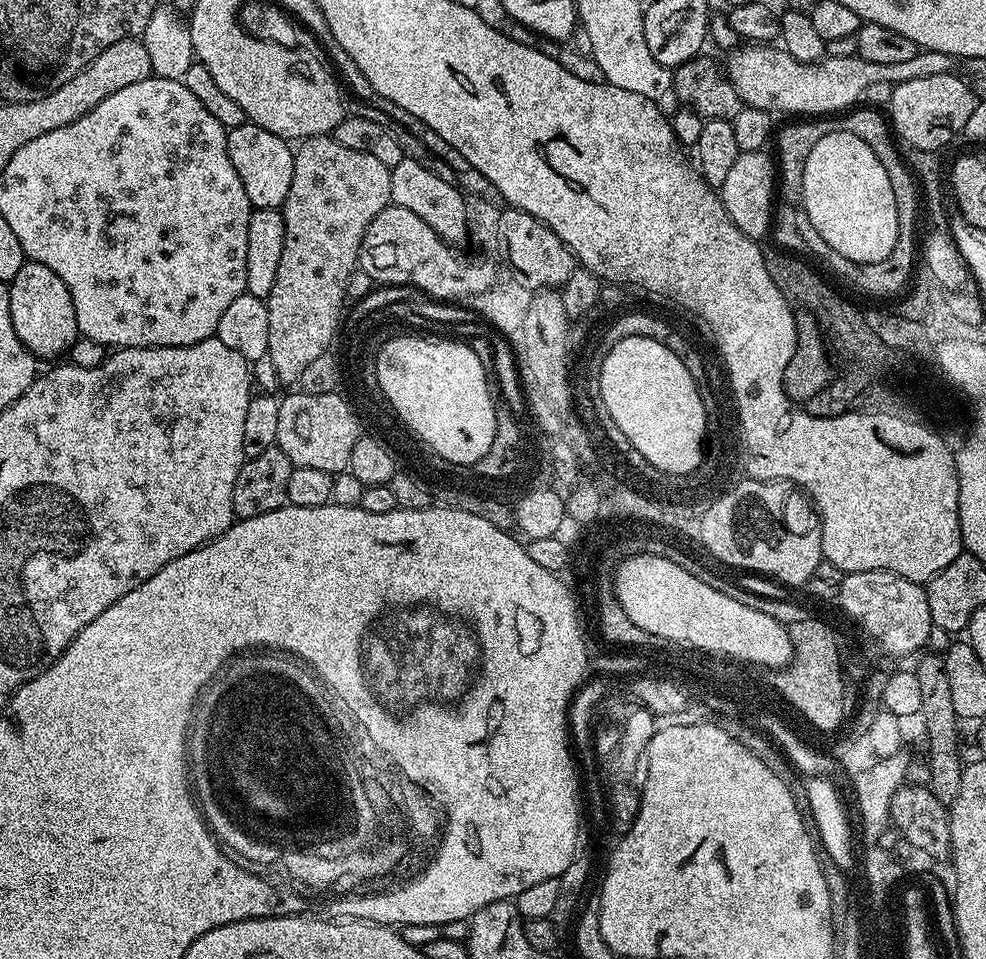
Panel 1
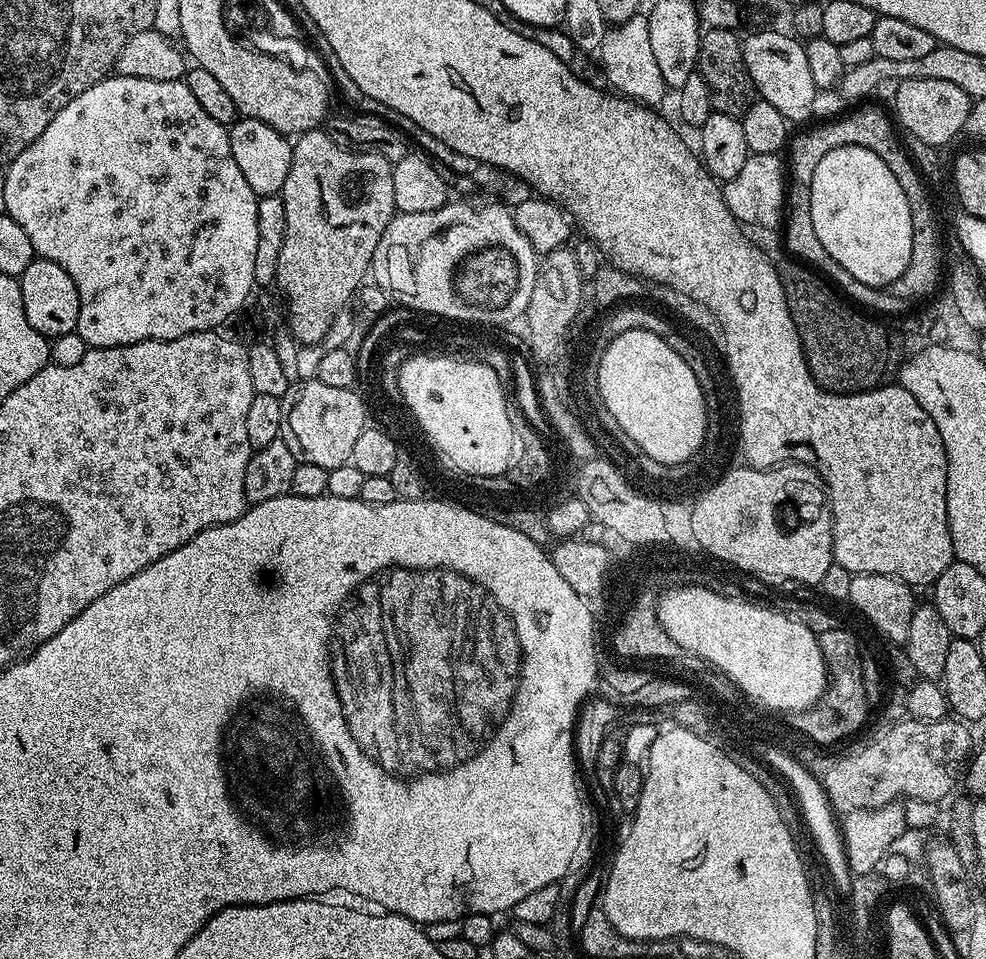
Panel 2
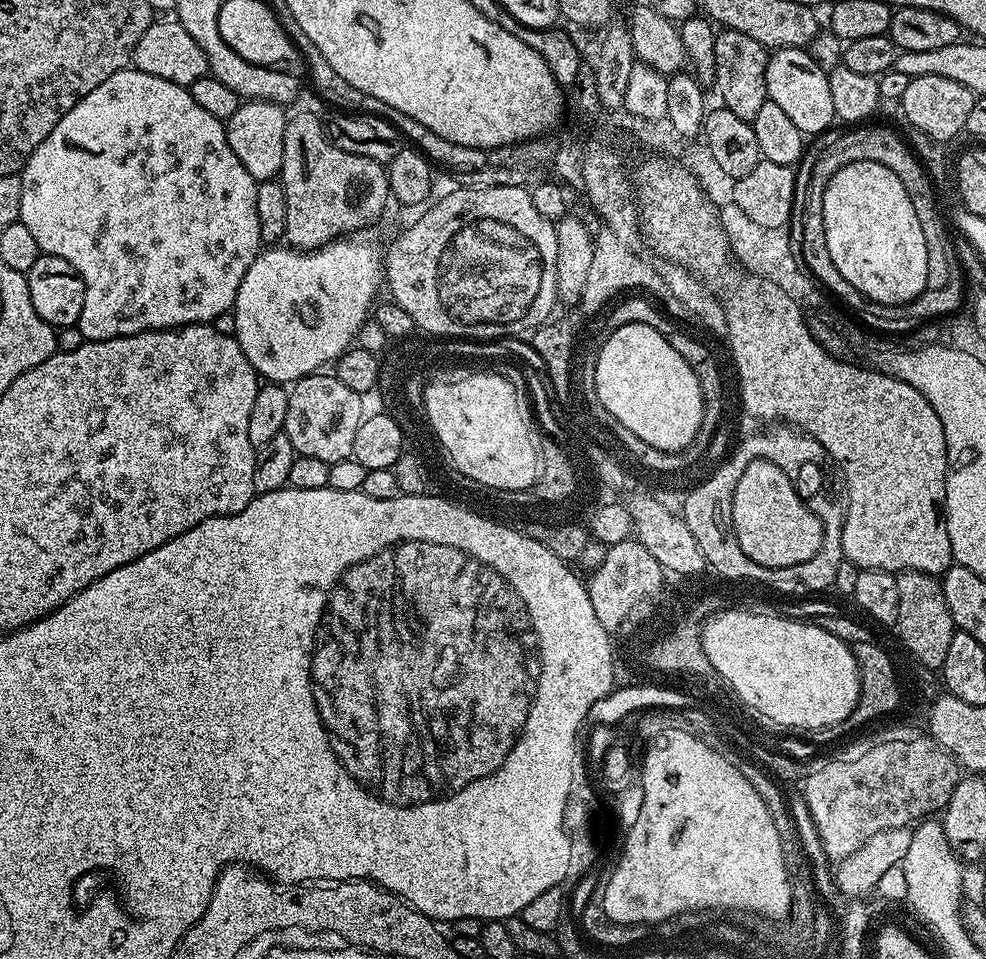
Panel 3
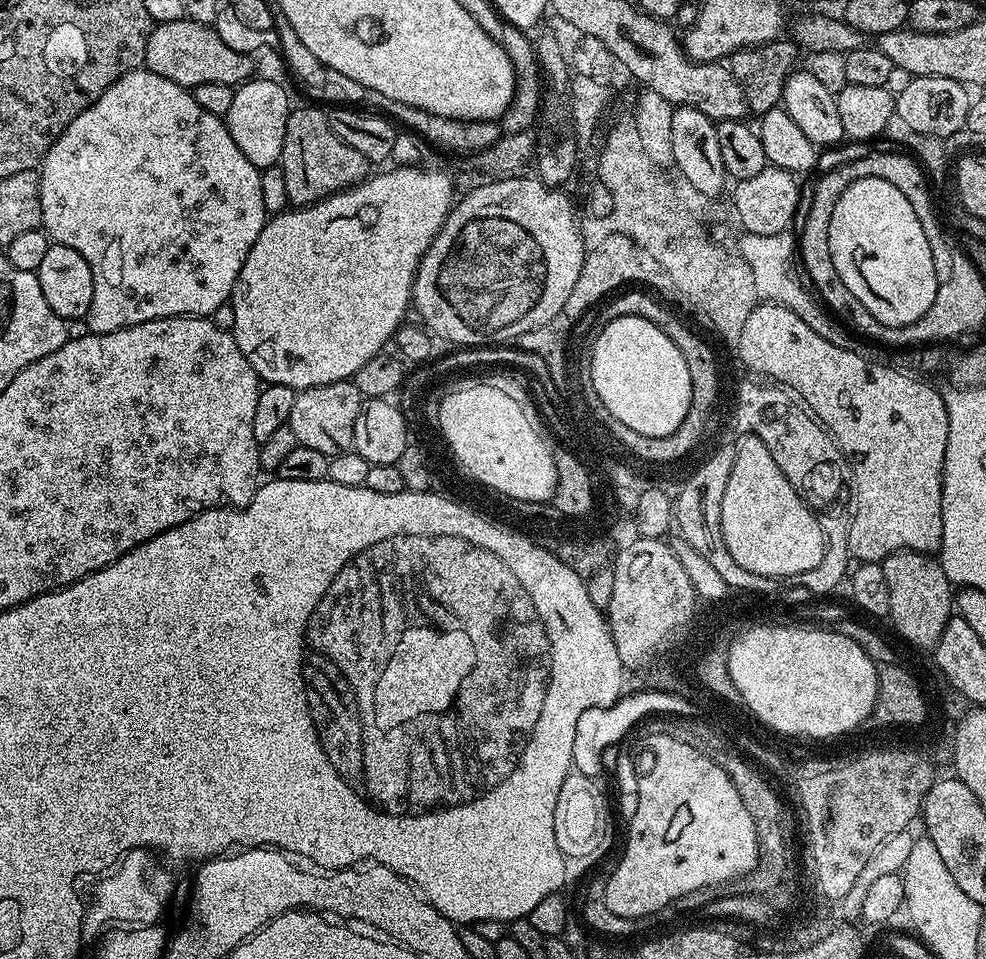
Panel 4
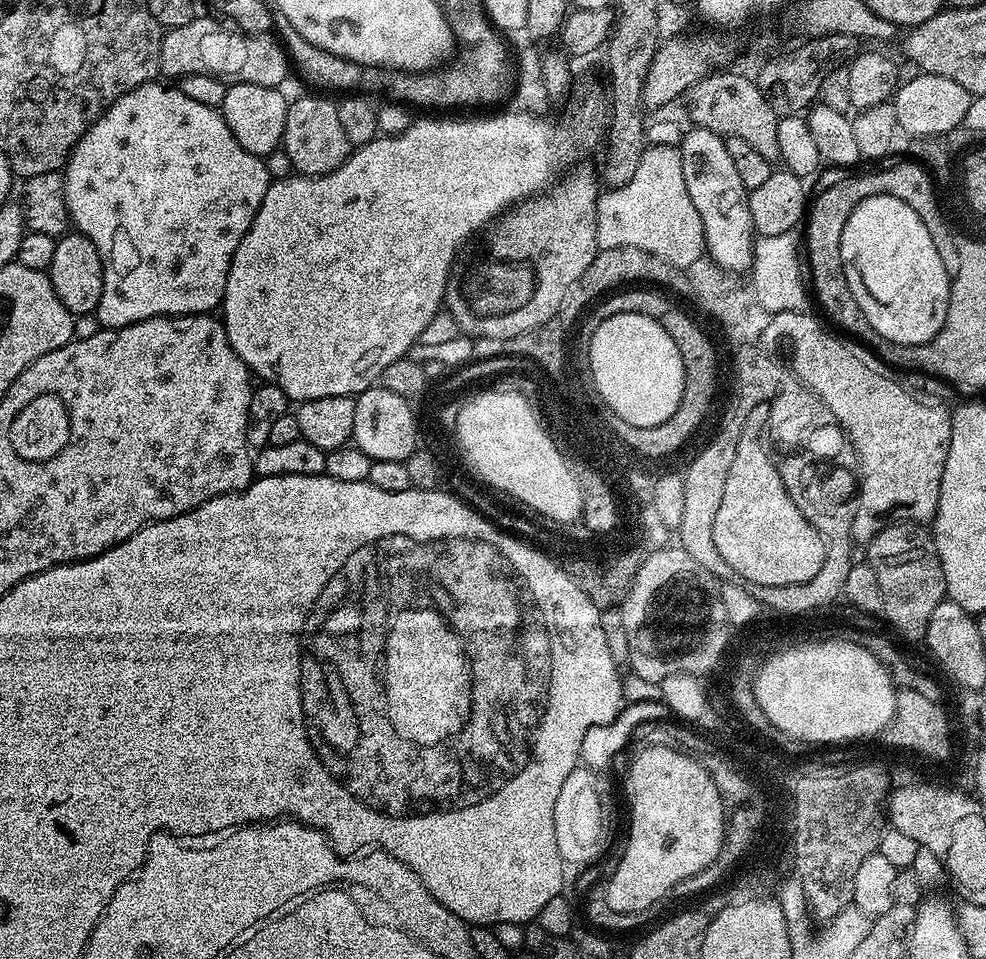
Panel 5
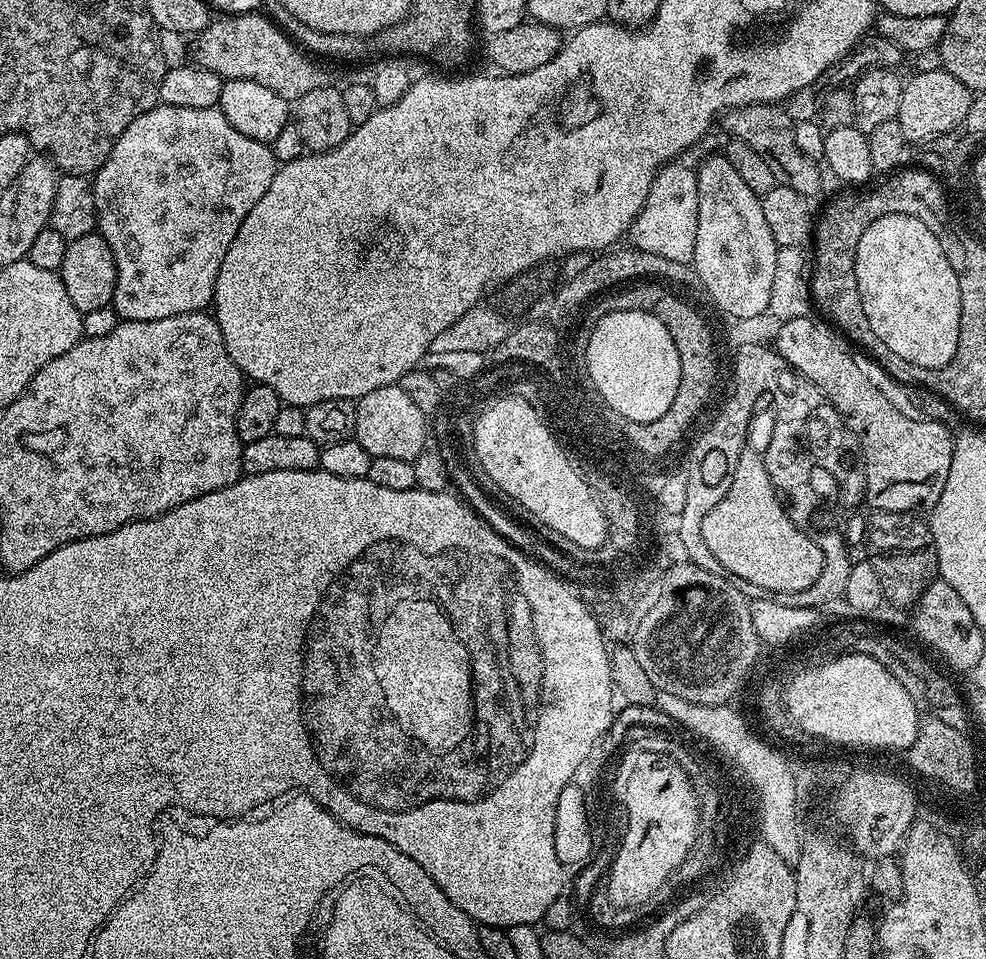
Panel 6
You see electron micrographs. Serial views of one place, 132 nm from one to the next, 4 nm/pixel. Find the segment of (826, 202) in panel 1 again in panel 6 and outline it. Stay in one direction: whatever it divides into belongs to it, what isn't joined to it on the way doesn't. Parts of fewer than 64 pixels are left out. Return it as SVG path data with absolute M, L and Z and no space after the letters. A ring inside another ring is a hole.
M886 214L870 222L862 238L858 238L856 277L862 310L866 310L870 330L874 330L876 337L898 354L898 358L906 358L906 362L914 362L914 366L927 368L941 368L952 361L958 350L962 314L960 278L926 222L918 222L918 218L910 214Z

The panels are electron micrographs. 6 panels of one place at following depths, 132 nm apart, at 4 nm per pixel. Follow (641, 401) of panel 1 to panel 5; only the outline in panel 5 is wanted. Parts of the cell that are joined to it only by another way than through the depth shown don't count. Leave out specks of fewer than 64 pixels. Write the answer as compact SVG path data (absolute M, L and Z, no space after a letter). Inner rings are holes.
M618 313L606 318L593 331L589 342L590 370L594 385L599 385L601 398L618 417L638 427L659 428L678 410L678 402L682 402L684 389L684 367L682 354L678 354L678 346L674 346L674 338L666 334L663 323L654 317L642 314Z

